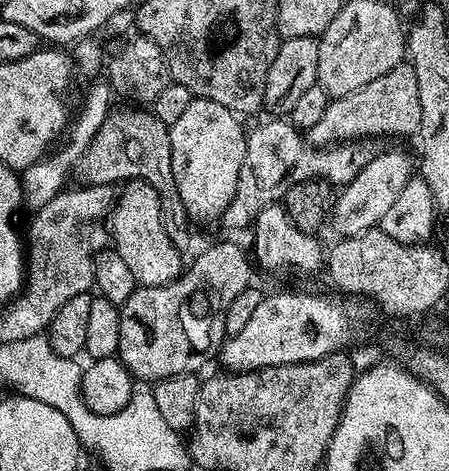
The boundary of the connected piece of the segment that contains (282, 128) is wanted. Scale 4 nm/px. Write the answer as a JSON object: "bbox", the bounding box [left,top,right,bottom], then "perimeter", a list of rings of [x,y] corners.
{"bbox":[222,119,378,230],"perimeter":[[[268,119],[256,130],[247,134],[248,150],[242,163],[242,171],[238,175],[238,191],[234,199],[230,199],[230,207],[226,207],[222,224],[228,229],[246,230],[267,205],[277,204],[286,195],[294,183],[309,181],[315,177],[329,181],[334,187],[343,187],[351,183],[356,175],[378,153],[377,142],[372,139],[341,143],[327,147],[317,147],[302,138],[288,119]]]}

